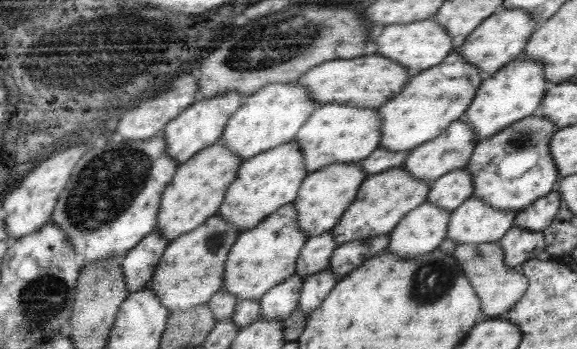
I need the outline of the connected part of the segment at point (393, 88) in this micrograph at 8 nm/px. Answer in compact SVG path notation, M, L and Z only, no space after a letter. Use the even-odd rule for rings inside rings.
M380 54L363 55L350 60L328 60L310 68L300 76L298 84L302 84L308 94L322 104L346 104L352 108L380 108L386 101L398 94L408 83L408 68L400 66L396 60Z

